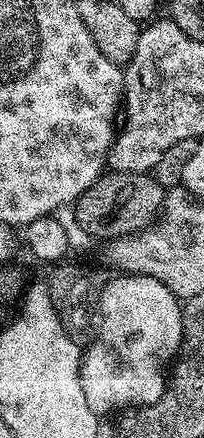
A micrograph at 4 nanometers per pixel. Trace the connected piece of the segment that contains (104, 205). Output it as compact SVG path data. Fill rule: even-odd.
M149 173L102 174L77 198L77 223L87 234L106 241L138 235L157 222L165 206L165 192Z

